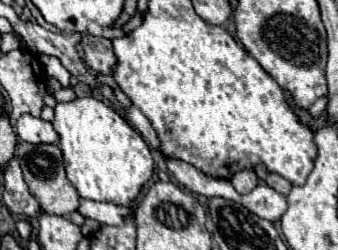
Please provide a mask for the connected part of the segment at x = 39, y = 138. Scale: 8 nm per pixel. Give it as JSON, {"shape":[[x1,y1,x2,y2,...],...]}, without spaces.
{"shape":[[20,116,16,122,18,138,30,144,58,144,58,134,50,122,34,116]]}

